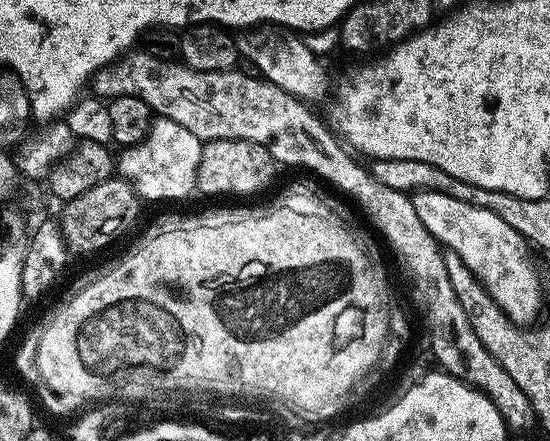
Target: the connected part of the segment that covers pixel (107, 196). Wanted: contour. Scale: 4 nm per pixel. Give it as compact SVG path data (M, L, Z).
M111 178L100 182L100 186L92 186L92 190L84 190L76 198L65 201L61 205L62 236L66 240L67 249L78 252L94 252L102 248L118 231L122 224L130 228L138 216L140 197L134 190L134 185L125 178Z

